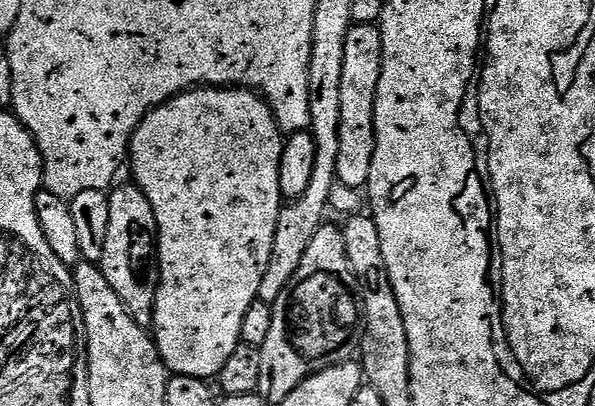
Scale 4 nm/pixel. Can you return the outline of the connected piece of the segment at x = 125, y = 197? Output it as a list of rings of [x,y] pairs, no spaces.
[[[119,185],[108,193],[110,224],[98,264],[102,275],[106,275],[106,283],[114,287],[114,295],[122,299],[130,319],[143,329],[151,330],[160,282],[158,223],[154,219],[154,207],[150,207],[150,199],[146,199],[139,185]]]

